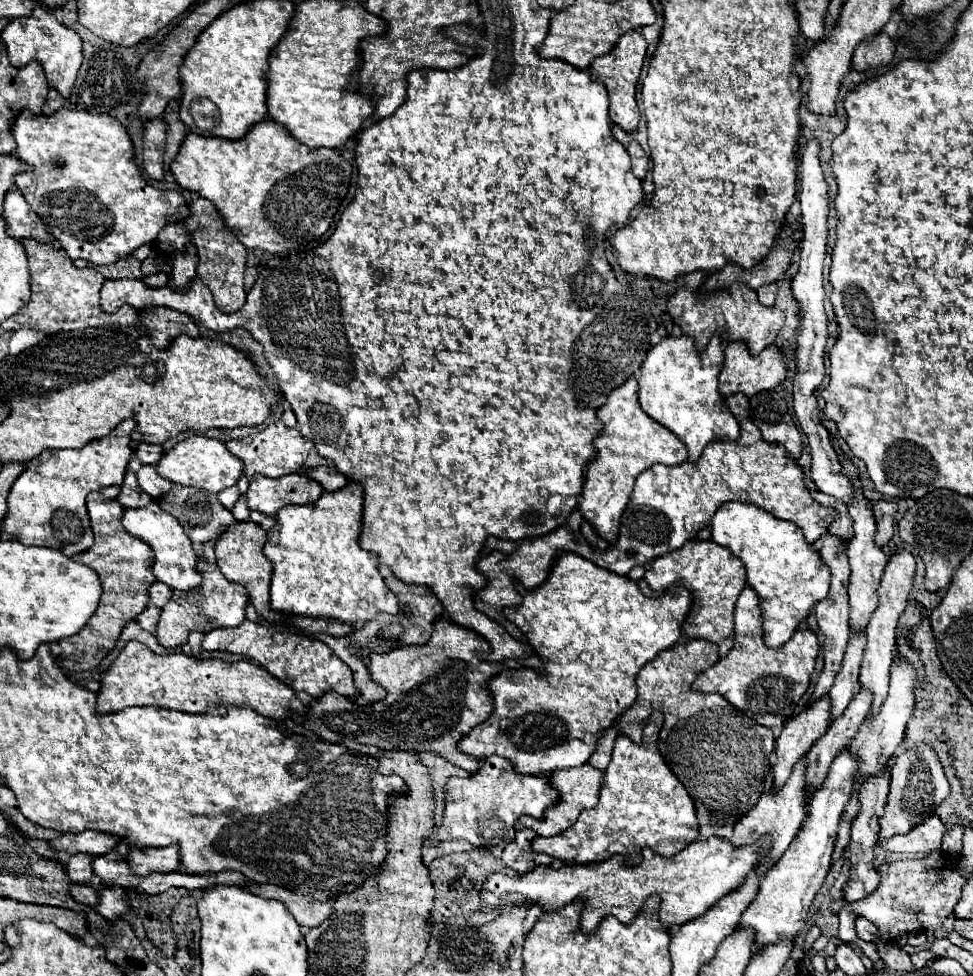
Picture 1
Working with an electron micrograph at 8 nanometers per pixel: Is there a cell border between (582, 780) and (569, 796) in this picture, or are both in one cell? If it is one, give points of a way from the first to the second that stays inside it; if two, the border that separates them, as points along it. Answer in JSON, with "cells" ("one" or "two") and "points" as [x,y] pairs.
{"cells":"one","points":[[570,799]]}

